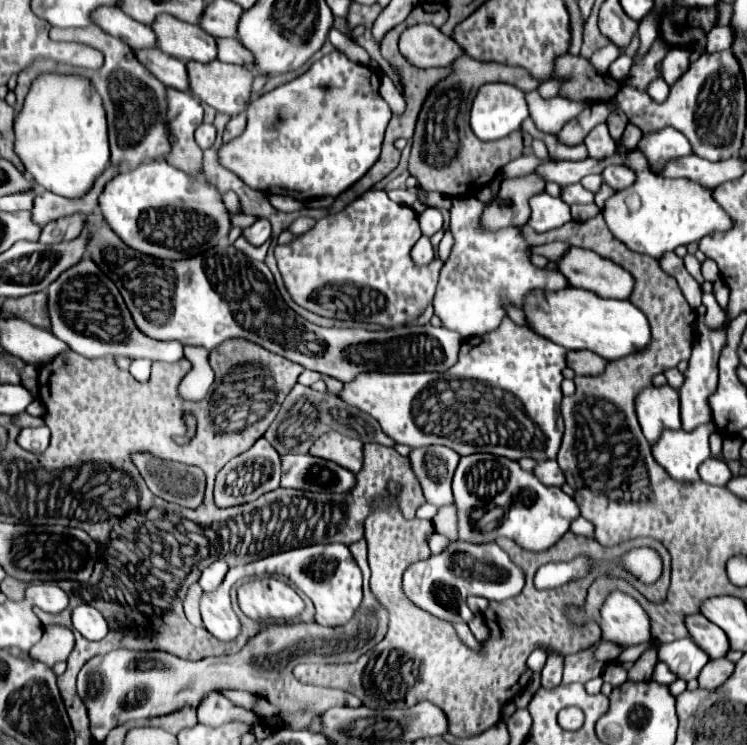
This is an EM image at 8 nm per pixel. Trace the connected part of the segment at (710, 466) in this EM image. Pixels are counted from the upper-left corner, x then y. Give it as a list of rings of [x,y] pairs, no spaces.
[[[707,458],[699,466],[699,476],[703,482],[713,484],[713,486],[725,486],[727,480],[731,478],[729,466],[721,458]]]

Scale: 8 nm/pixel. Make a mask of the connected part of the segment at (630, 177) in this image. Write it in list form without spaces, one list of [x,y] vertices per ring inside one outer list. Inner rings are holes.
[[[609,166],[603,172],[603,180],[613,188],[613,190],[623,190],[635,182],[635,172],[627,170],[625,166]]]

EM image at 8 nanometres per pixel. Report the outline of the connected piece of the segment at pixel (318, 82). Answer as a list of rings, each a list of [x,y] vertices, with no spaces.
[[[333,50],[331,54],[323,56],[321,60],[317,60],[305,74],[301,74],[299,78],[259,96],[257,100],[251,102],[251,108],[249,108],[249,126],[245,128],[245,132],[241,136],[237,136],[235,140],[223,144],[219,148],[219,164],[227,170],[231,170],[233,174],[237,174],[247,186],[255,188],[255,190],[261,190],[261,192],[267,192],[267,194],[281,194],[281,196],[293,196],[295,200],[309,200],[311,196],[317,198],[317,196],[339,196],[343,190],[347,190],[351,184],[355,184],[379,158],[381,154],[381,144],[383,144],[383,134],[385,134],[385,128],[387,128],[387,122],[391,118],[391,110],[389,110],[389,104],[383,100],[383,98],[377,98],[377,88],[379,88],[379,78],[377,78],[377,72],[373,72],[369,66],[363,66],[363,64],[355,64],[351,62],[347,56],[343,56],[343,52],[339,50]]]

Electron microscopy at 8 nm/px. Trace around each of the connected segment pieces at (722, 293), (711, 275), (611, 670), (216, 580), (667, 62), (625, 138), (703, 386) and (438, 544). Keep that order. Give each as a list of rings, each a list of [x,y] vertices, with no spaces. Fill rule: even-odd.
[[[717,280],[717,282],[713,284],[713,296],[715,296],[715,300],[717,300],[717,304],[719,304],[721,308],[727,306],[727,302],[729,302],[729,290],[727,290],[727,286],[725,286],[721,280]]]
[[[703,260],[701,262],[701,274],[703,274],[703,278],[705,280],[709,280],[709,282],[715,282],[717,278],[719,278],[719,270],[717,270],[717,264],[713,262],[713,260]]]
[[[609,662],[605,666],[601,678],[603,678],[603,682],[609,682],[611,686],[619,686],[621,682],[627,680],[627,670],[621,664],[617,664],[617,662]]]
[[[217,560],[213,564],[209,564],[203,574],[201,574],[201,580],[198,581],[199,586],[201,586],[203,592],[213,592],[225,578],[227,574],[227,564],[223,560]]]
[[[673,46],[669,48],[667,56],[661,62],[661,76],[671,86],[687,70],[687,66],[689,66],[689,50],[683,46]]]
[[[627,124],[627,128],[625,128],[625,132],[623,132],[623,136],[619,138],[619,142],[617,144],[621,144],[621,146],[625,146],[625,148],[637,148],[637,144],[639,144],[639,140],[641,140],[641,130],[637,128],[637,126],[633,126],[633,124]]]
[[[698,315],[697,319],[697,336],[693,344],[693,356],[689,360],[689,368],[683,372],[685,382],[679,390],[681,398],[681,424],[685,430],[693,430],[699,424],[705,424],[711,420],[711,408],[707,398],[711,392],[717,388],[717,360],[719,352],[725,346],[725,328],[723,330],[709,330],[704,324],[704,315]]]
[[[433,532],[431,536],[427,536],[427,544],[429,544],[431,552],[441,552],[443,546],[449,544],[449,538],[445,538],[445,536],[439,534],[439,532]]]

